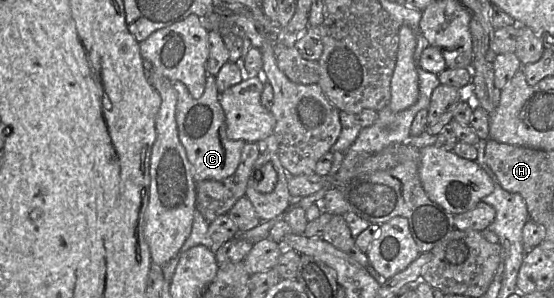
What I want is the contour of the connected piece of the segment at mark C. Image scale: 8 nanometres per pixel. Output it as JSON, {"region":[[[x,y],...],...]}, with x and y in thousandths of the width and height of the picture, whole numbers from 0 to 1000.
{"region":[[[374,252],[366,319],[352,332],[341,312],[332,279],[310,272],[319,309],[318,409],[323,466],[332,490],[345,554],[345,587],[350,607],[397,607],[417,591],[430,564],[435,510],[444,477],[419,470],[410,456],[406,379],[395,339],[397,309],[390,262]]]}

